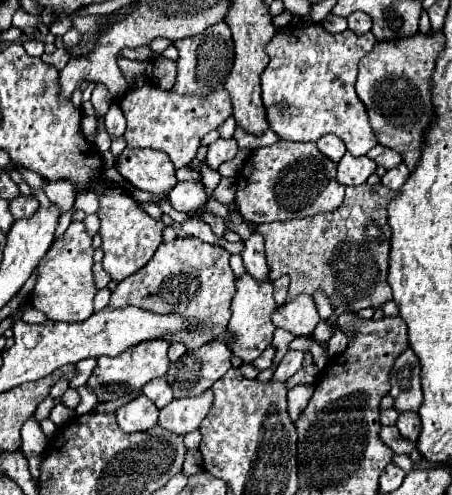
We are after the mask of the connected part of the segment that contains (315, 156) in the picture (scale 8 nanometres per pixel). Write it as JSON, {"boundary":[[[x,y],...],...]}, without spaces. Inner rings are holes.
{"boundary":[[[279,140],[273,146],[257,148],[237,174],[237,208],[247,222],[255,224],[333,212],[345,196],[345,186],[337,182],[335,170],[337,164],[327,160],[313,142]]]}

